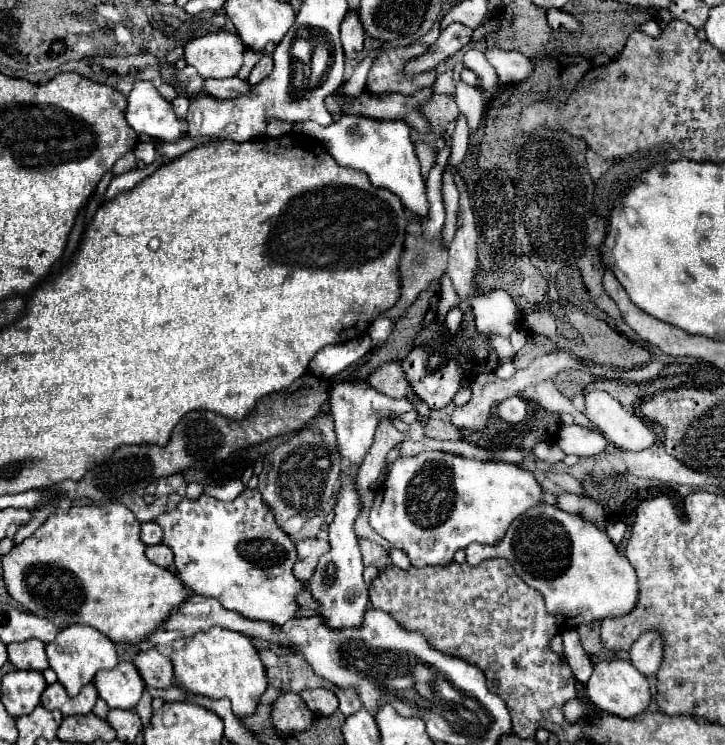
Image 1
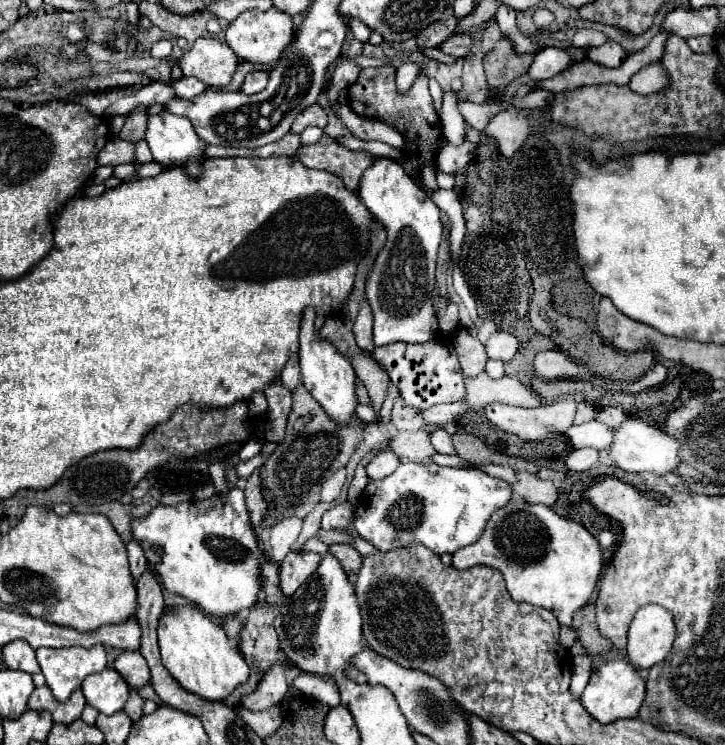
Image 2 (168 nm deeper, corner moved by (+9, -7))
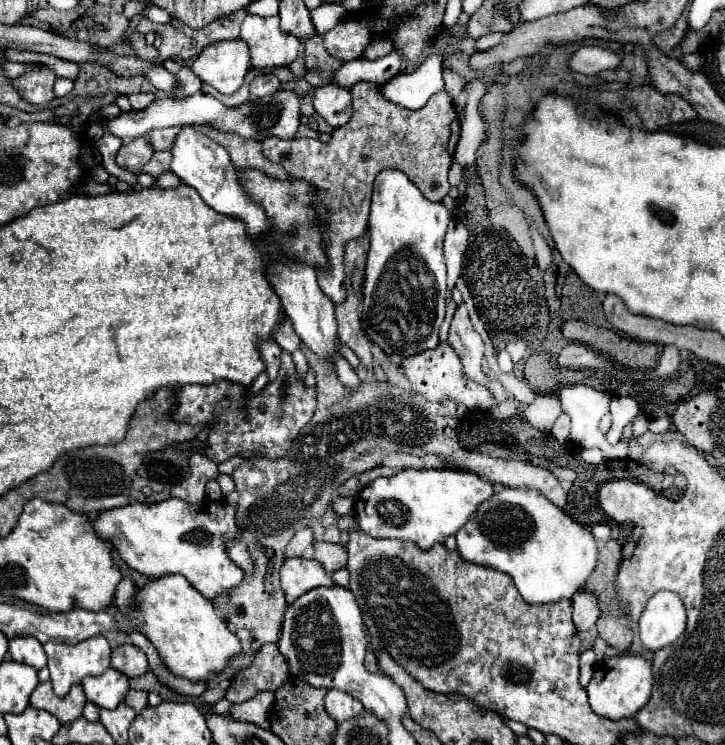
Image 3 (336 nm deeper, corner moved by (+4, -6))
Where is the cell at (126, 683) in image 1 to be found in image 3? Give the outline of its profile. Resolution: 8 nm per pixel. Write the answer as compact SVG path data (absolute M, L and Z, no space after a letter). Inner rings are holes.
M112 667L106 673L102 673L100 677L82 679L82 687L90 703L98 707L106 707L106 709L118 707L130 689L128 677Z

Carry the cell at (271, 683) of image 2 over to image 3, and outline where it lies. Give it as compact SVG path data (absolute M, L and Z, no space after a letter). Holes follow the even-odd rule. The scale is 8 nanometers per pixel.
M266 643L256 651L250 667L240 669L236 673L224 697L232 703L240 703L254 697L260 691L274 693L288 677L290 673L286 659L280 655L274 643Z

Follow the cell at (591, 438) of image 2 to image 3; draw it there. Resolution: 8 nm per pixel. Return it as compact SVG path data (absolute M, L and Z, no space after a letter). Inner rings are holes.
M618 395L611 396L610 398L610 414L614 419L614 425L612 429L608 431L608 441L610 443L618 443L620 439L620 433L624 429L624 425L636 417L638 413L638 403L634 397L618 397Z

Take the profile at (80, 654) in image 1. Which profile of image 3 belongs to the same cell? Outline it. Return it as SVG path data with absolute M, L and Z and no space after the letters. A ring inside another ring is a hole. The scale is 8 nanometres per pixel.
M96 635L78 645L46 643L48 669L54 693L64 697L74 683L88 675L102 675L110 667L110 645L104 635Z

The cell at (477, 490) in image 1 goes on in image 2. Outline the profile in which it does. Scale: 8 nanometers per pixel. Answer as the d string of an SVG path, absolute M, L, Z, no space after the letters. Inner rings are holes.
M407 462L407 464L399 464L399 468L393 474L381 480L371 480L365 486L357 502L353 524L357 534L367 542L371 542L381 552L423 544L441 556L445 552L453 554L459 548L477 542L491 514L503 508L505 504L509 504L511 498L513 498L513 488L505 480L493 478L479 468L445 468L437 464Z

